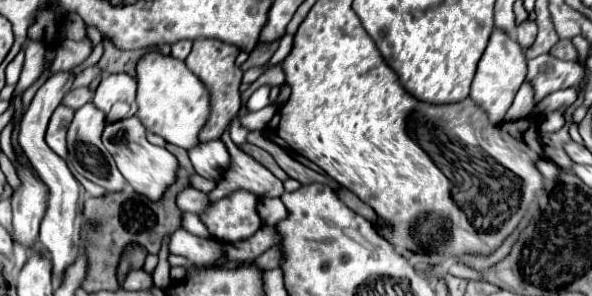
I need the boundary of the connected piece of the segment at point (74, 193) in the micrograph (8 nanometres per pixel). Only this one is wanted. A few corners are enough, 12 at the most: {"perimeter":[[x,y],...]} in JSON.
{"perimeter":[[70,70],[36,92],[18,142],[48,184],[40,242],[60,278],[78,256],[86,190],[44,132]]}

